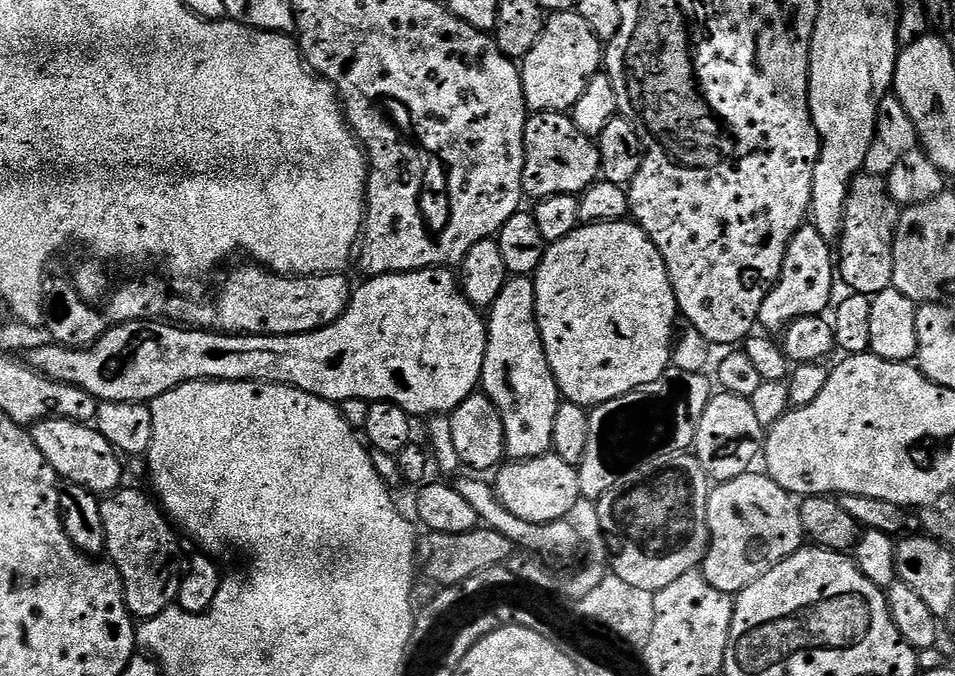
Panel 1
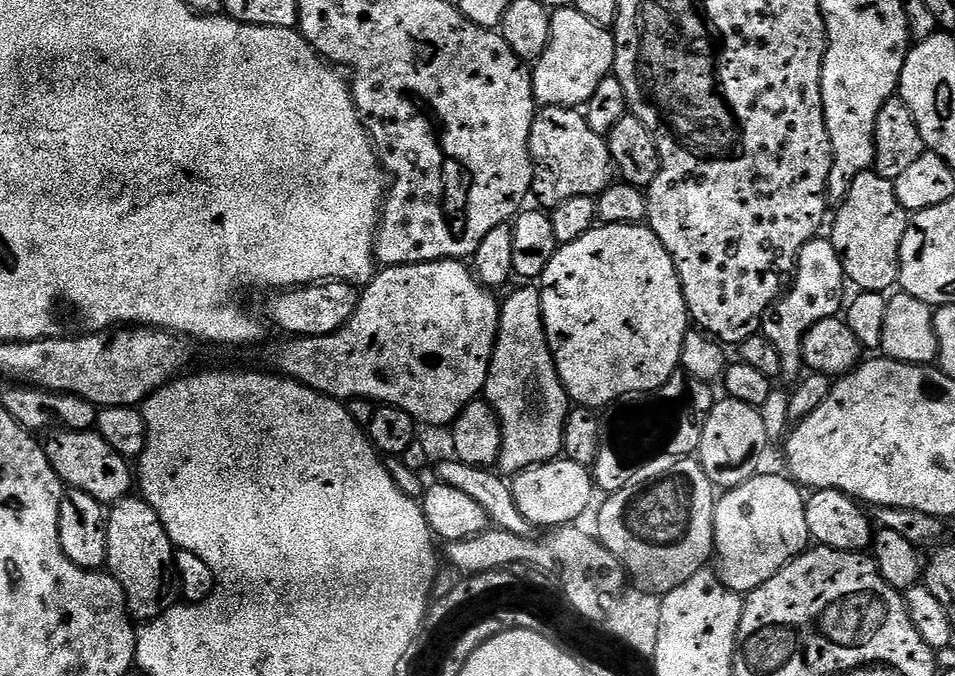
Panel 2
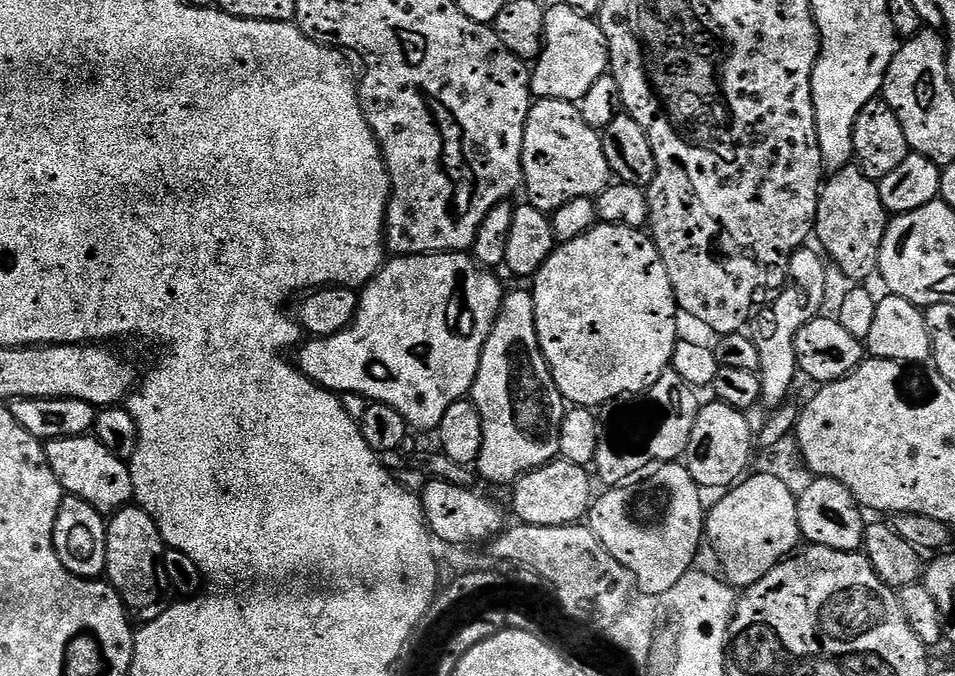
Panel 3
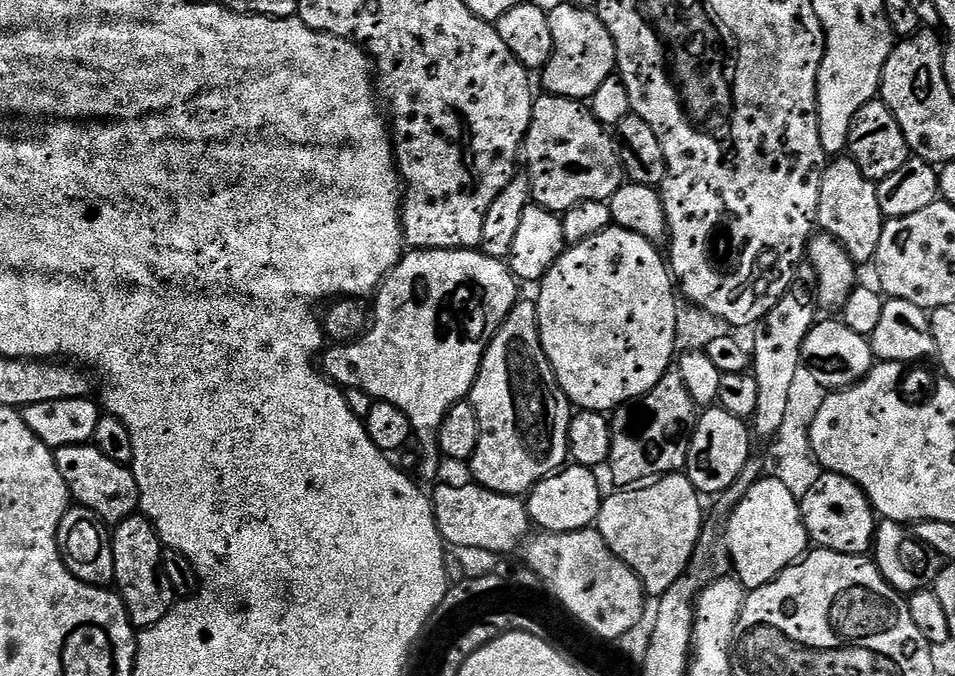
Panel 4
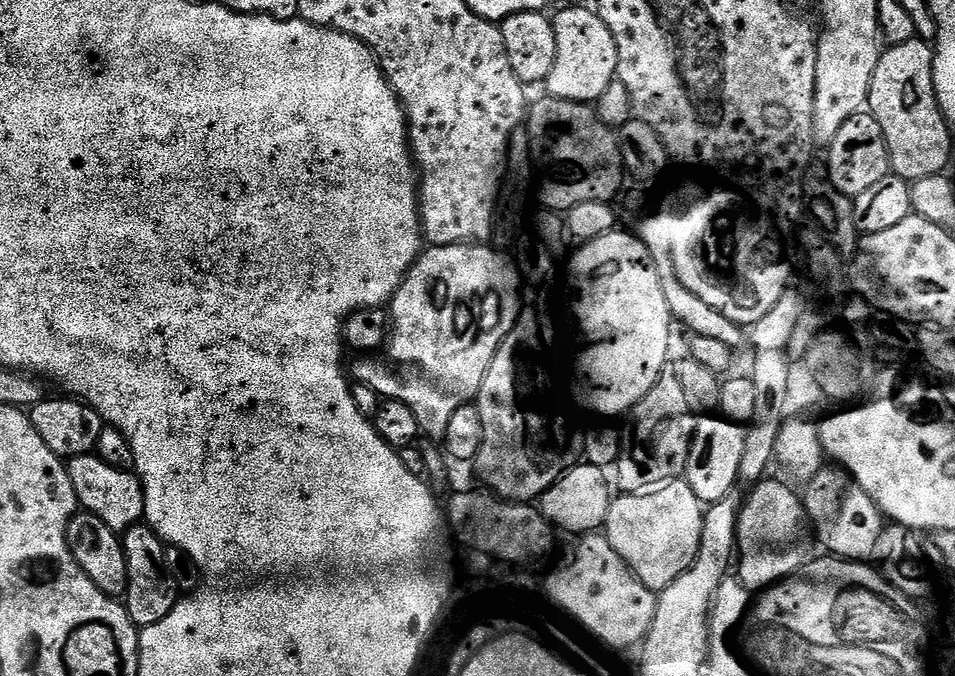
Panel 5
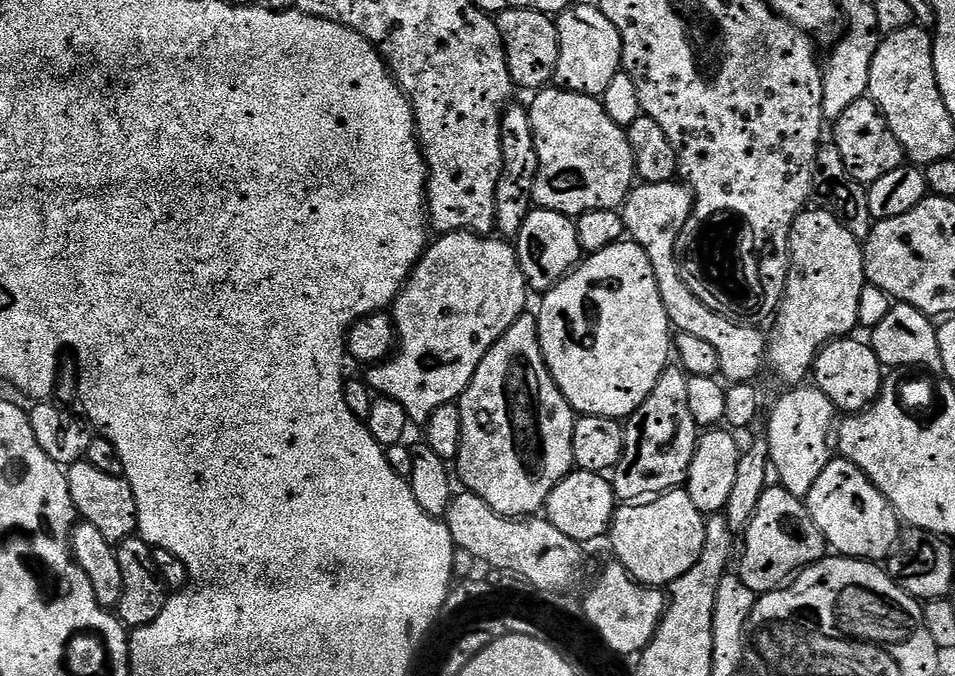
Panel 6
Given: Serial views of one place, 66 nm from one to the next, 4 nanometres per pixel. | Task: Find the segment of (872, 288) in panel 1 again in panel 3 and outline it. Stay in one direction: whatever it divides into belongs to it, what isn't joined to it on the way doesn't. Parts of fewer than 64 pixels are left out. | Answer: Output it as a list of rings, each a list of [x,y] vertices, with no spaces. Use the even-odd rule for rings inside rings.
[[[844,166],[833,172],[836,173],[827,177],[820,190],[814,236],[820,239],[819,247],[830,260],[832,255],[831,263],[840,267],[842,275],[849,276],[852,282],[864,282],[871,272],[873,275],[877,271],[882,238],[888,229],[890,214],[882,206],[879,183],[858,166]]]

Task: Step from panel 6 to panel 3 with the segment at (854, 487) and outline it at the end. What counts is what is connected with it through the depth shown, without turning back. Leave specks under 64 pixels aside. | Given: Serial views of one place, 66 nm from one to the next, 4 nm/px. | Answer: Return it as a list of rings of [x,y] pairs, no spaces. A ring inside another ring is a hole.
[[[825,476],[812,479],[806,493],[798,497],[796,509],[800,535],[809,545],[843,552],[860,552],[863,549],[865,513],[854,494],[850,494],[850,490],[842,486],[842,482]]]

